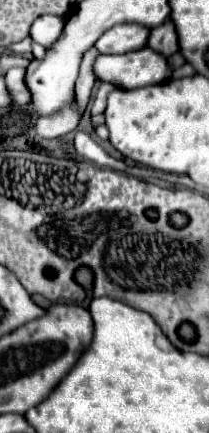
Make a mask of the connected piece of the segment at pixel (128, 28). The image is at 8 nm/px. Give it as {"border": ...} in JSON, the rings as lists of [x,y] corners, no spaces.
{"border":[[[117,25],[111,27],[95,47],[101,53],[129,53],[135,49],[143,49],[147,45],[147,33],[151,29],[143,29],[143,25]]]}

